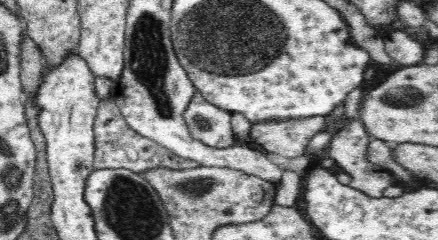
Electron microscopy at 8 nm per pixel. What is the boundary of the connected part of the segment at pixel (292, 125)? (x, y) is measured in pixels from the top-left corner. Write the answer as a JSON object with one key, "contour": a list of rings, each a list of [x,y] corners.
{"contour":[[[324,116],[306,119],[272,119],[250,127],[250,139],[262,145],[266,152],[284,157],[302,155],[308,142],[323,129]]]}

